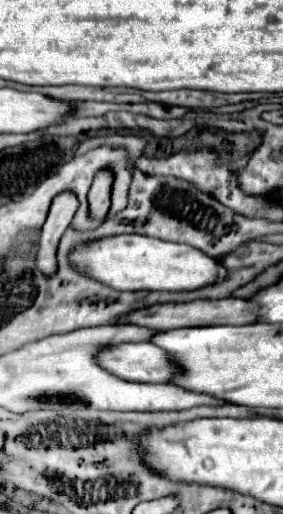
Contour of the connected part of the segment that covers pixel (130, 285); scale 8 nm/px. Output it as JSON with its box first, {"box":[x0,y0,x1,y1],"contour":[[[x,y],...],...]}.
{"box":[70,234,226,292],"contour":[[[120,234],[120,236],[110,236],[102,238],[98,242],[88,242],[78,246],[70,254],[72,264],[76,264],[78,272],[88,272],[92,278],[100,280],[102,284],[114,288],[114,290],[158,290],[158,292],[190,292],[190,290],[200,290],[204,286],[212,286],[220,280],[226,278],[222,264],[216,264],[216,258],[186,246],[186,244],[176,244],[176,242],[166,242],[158,238],[148,238],[140,234]]]}

